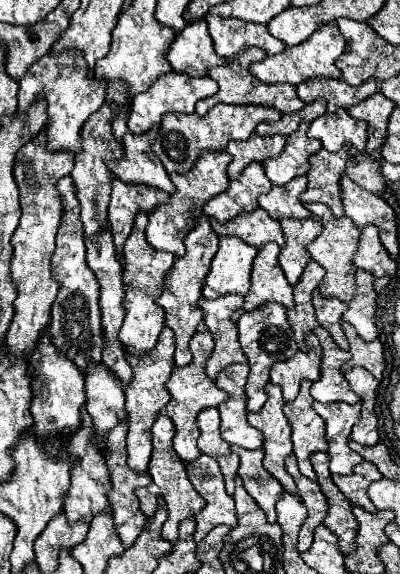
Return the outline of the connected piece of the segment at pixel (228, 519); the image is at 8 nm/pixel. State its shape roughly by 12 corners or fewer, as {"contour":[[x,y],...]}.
{"contour":[[200,455],[186,465],[206,507],[194,517],[200,543],[218,525],[238,525],[218,463]]}

